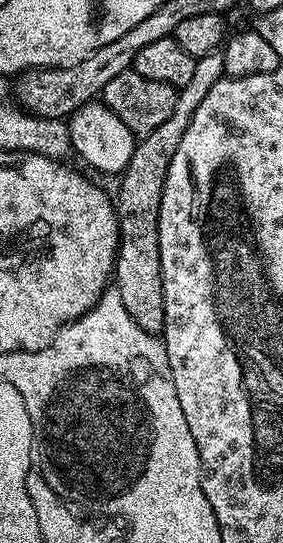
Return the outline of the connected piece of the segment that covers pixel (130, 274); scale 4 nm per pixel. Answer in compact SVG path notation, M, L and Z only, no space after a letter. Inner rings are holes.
M220 51L198 57L190 81L180 86L175 111L171 111L171 116L163 123L159 123L155 131L138 140L131 155L131 163L127 163L124 173L119 177L121 186L118 187L117 193L115 192L117 210L115 288L135 323L139 323L143 331L154 335L160 334L165 328L163 275L159 263L159 203L163 199L167 171L171 167L171 159L175 159L175 151L179 151L179 143L183 140L199 103L203 103L207 91L211 91L211 87L215 87L215 83L219 83L224 76L223 55Z

